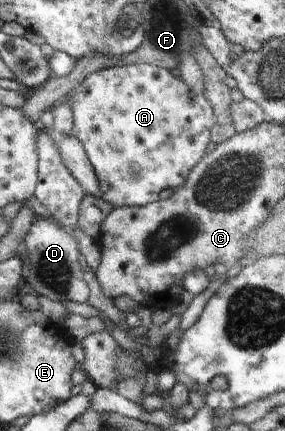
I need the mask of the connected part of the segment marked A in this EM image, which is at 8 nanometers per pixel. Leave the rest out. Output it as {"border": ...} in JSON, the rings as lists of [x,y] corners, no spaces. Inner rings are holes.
{"border":[[[130,63],[118,66],[111,66],[99,72],[89,74],[88,78],[83,78],[80,86],[75,86],[75,89],[68,95],[67,104],[73,110],[73,130],[72,134],[81,142],[83,150],[91,166],[95,170],[95,175],[99,180],[99,196],[98,200],[107,202],[112,207],[133,206],[141,207],[148,203],[153,203],[159,199],[159,194],[165,189],[178,189],[179,186],[187,181],[191,170],[204,158],[208,144],[210,143],[211,128],[215,125],[215,116],[211,104],[207,102],[204,96],[192,95],[185,82],[179,77],[174,76],[173,71],[169,71],[165,67],[157,67],[146,63]]]}

